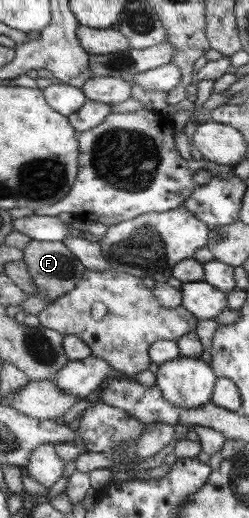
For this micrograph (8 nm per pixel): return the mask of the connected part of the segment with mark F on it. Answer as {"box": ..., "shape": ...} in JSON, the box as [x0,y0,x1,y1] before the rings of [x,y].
{"box":[22,239,85,301],"shape":[[[30,239],[22,252],[22,261],[28,269],[28,275],[32,279],[32,285],[36,287],[36,298],[43,301],[56,301],[60,296],[70,293],[74,289],[77,280],[80,280],[85,268],[76,261],[76,258],[68,251],[60,241],[48,242]]]}

